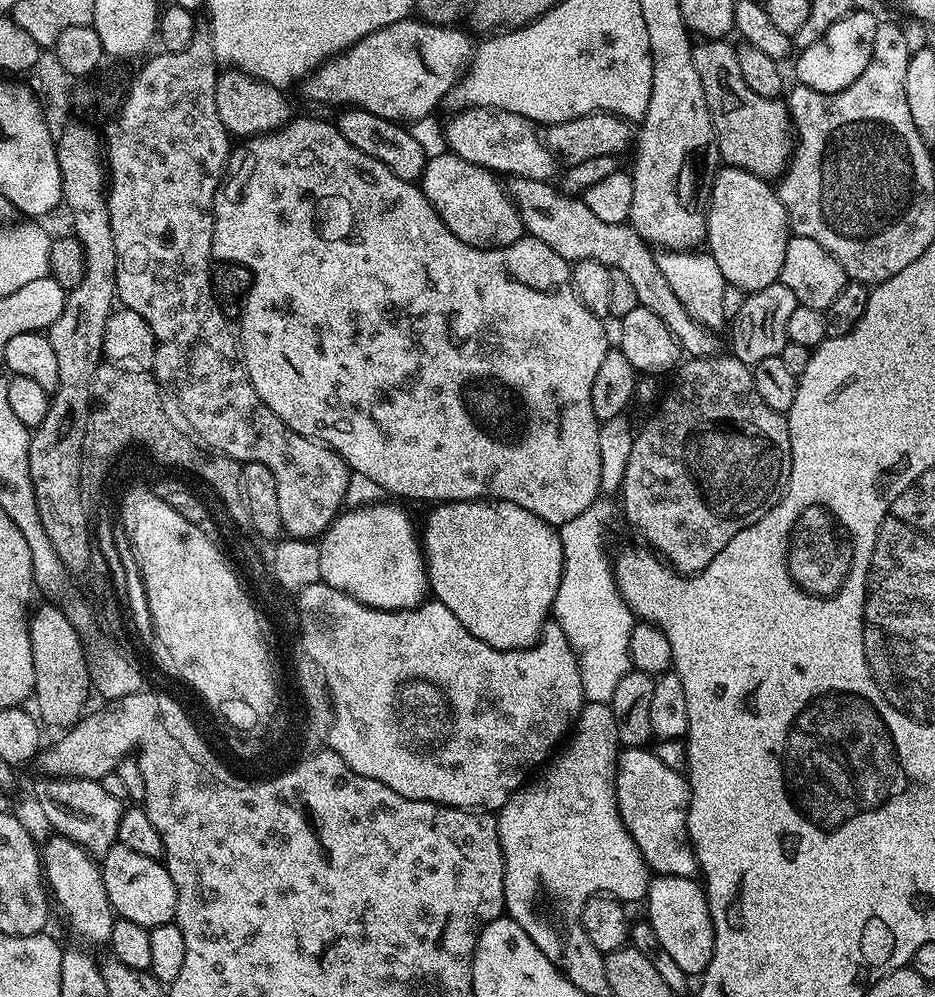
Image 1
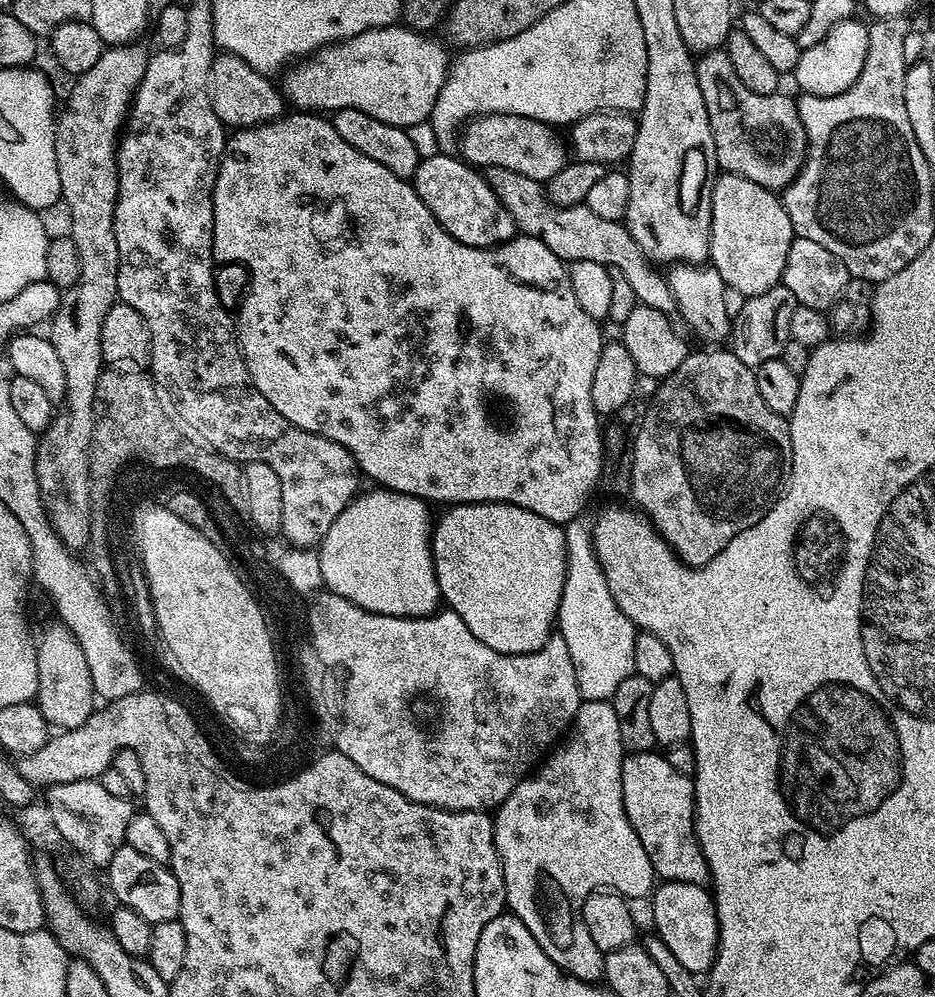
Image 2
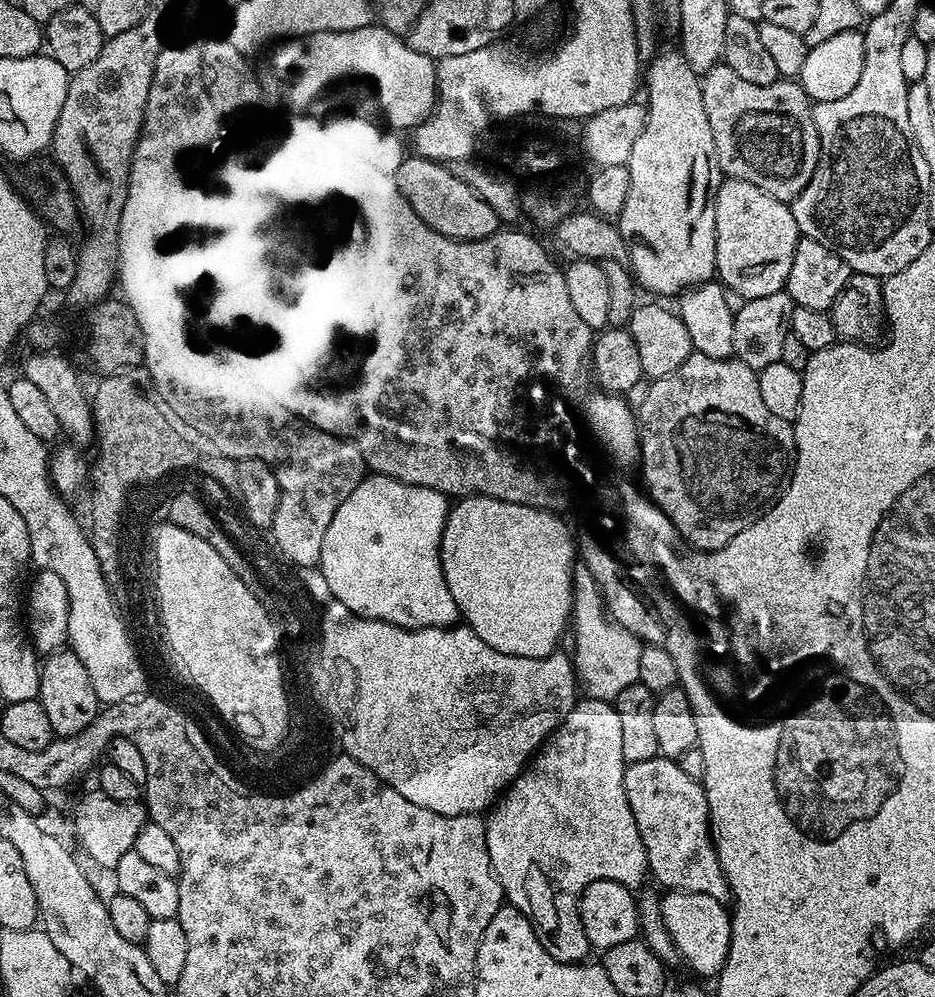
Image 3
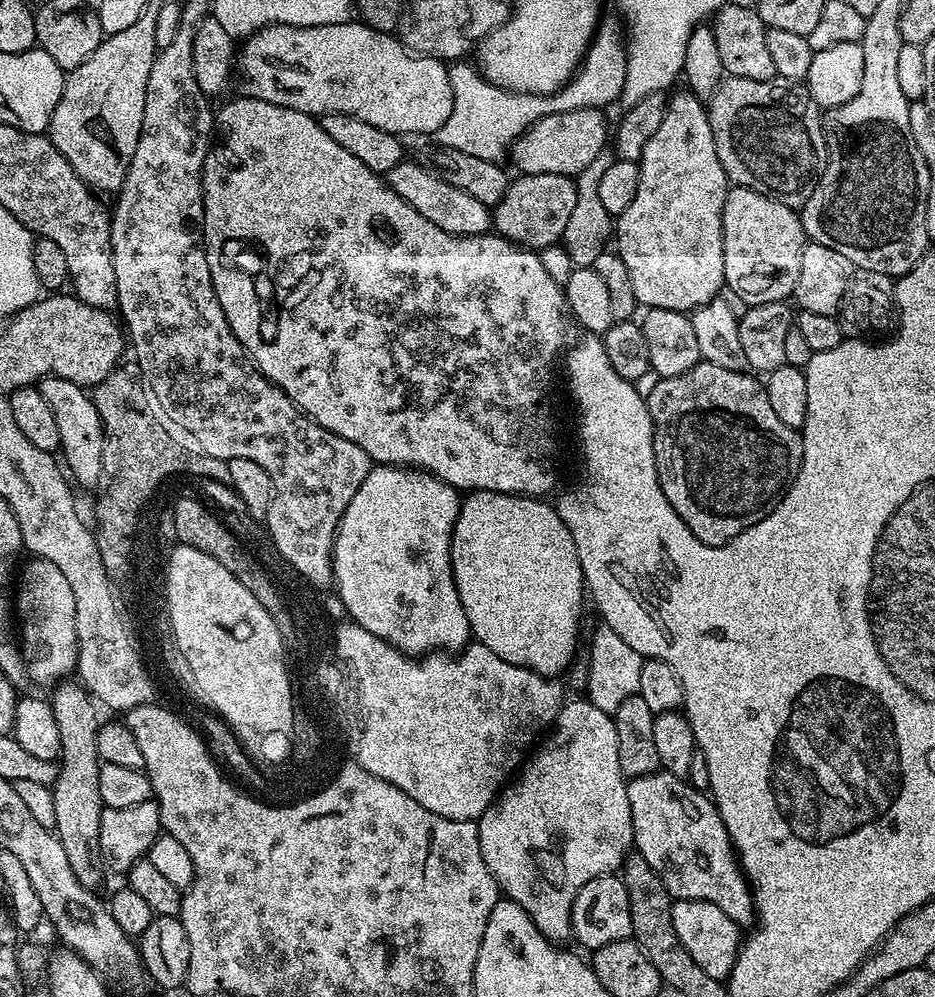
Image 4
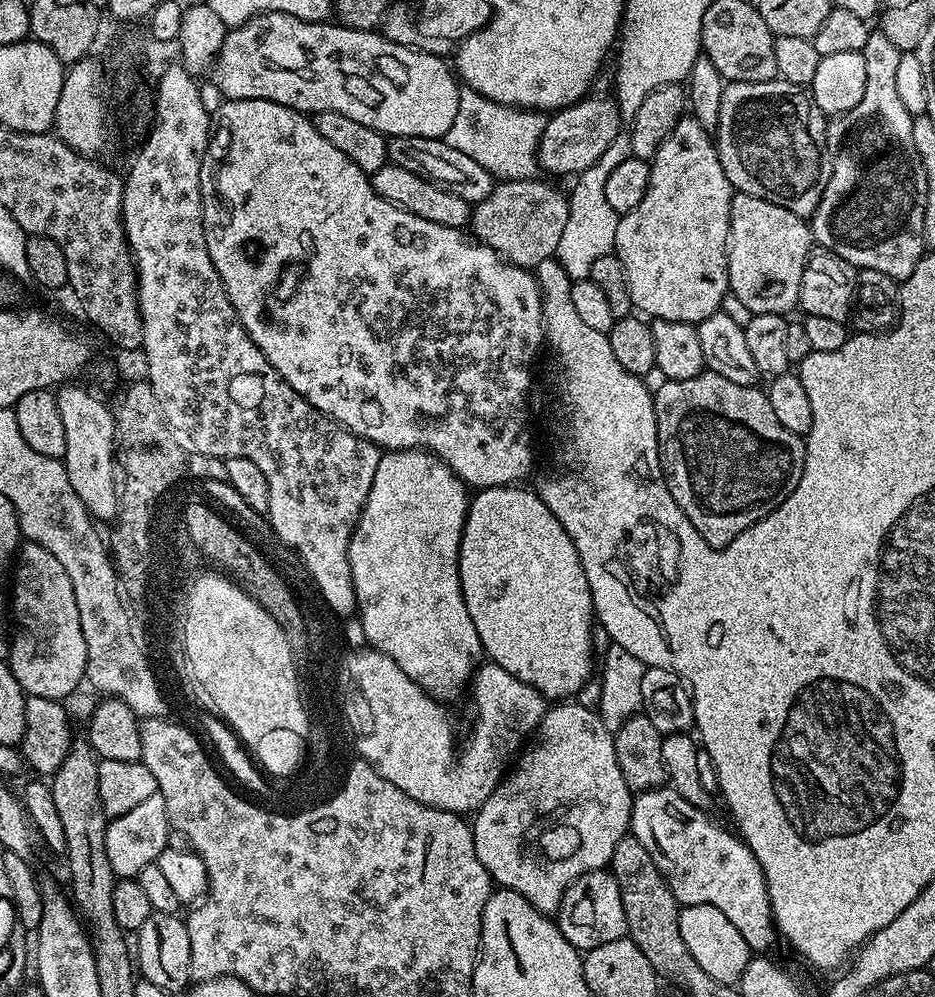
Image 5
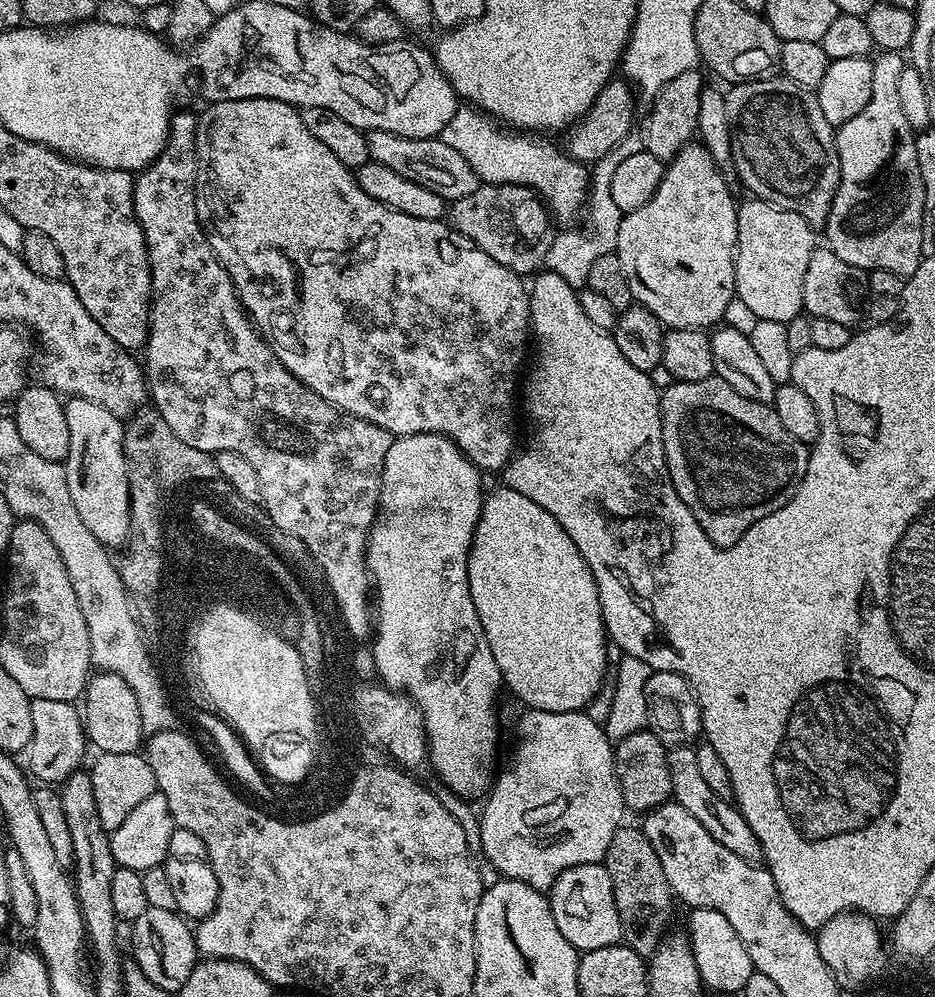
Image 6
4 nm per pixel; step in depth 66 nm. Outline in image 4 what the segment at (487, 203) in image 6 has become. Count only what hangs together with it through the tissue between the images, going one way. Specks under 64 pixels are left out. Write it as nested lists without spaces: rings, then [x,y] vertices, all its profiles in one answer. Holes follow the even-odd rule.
[[[530,174],[517,175],[509,183],[504,196],[494,206],[492,223],[495,231],[520,245],[521,248],[539,250],[559,245],[564,238],[564,231],[569,225],[570,214],[573,213],[577,201],[578,190],[575,179],[562,174]]]

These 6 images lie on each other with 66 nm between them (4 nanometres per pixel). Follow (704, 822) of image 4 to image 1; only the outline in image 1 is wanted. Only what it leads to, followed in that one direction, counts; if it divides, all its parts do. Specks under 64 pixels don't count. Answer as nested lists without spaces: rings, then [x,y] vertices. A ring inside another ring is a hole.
[[[647,747],[624,748],[616,757],[616,805],[630,838],[653,873],[697,875],[696,856],[688,843],[688,782],[681,773],[662,766]]]

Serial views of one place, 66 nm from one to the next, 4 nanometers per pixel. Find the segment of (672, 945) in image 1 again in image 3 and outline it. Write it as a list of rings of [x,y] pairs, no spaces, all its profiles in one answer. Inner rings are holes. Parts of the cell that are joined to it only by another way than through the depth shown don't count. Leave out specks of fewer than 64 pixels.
[[[668,890],[660,896],[660,913],[681,961],[685,965],[688,963],[700,976],[709,976],[709,978],[719,976],[726,962],[732,937],[732,917],[725,901],[710,898],[710,894]]]

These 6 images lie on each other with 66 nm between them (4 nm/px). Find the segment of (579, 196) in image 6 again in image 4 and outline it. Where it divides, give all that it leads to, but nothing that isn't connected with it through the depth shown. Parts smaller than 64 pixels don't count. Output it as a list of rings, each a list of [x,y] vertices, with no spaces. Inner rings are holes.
[[[601,23],[597,27],[592,43],[584,53],[584,62],[575,76],[564,87],[551,96],[535,96],[529,92],[510,92],[491,84],[482,75],[479,67],[468,62],[456,62],[448,68],[452,87],[452,109],[450,118],[434,134],[435,143],[441,148],[462,150],[462,154],[474,154],[474,158],[486,158],[497,162],[505,159],[506,153],[516,139],[531,128],[543,116],[579,108],[607,109],[607,104],[615,105],[620,99],[626,82],[628,50],[626,36],[621,25]]]

